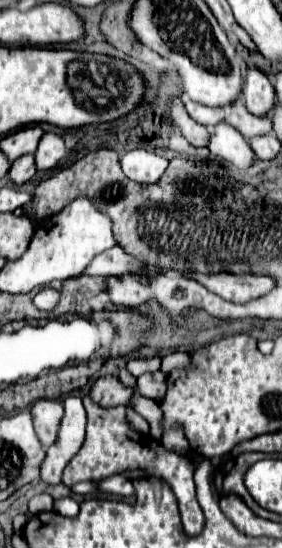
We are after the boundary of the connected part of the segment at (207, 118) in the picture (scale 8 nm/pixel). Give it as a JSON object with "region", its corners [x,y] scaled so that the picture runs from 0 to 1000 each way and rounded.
{"region":[[[656,186],[656,197],[691,223],[727,226],[727,230],[762,230],[770,223],[791,219],[791,208],[798,208],[798,197],[748,197],[699,186]]]}

